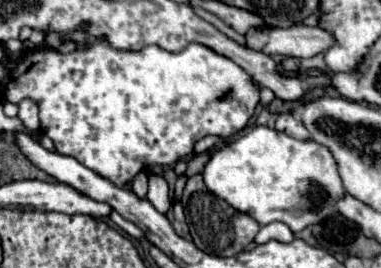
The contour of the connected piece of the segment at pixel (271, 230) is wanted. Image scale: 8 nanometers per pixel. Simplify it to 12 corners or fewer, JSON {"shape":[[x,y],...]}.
{"shape":[[283,223],[261,227],[255,243],[271,239],[289,243],[295,239],[293,231]]}

